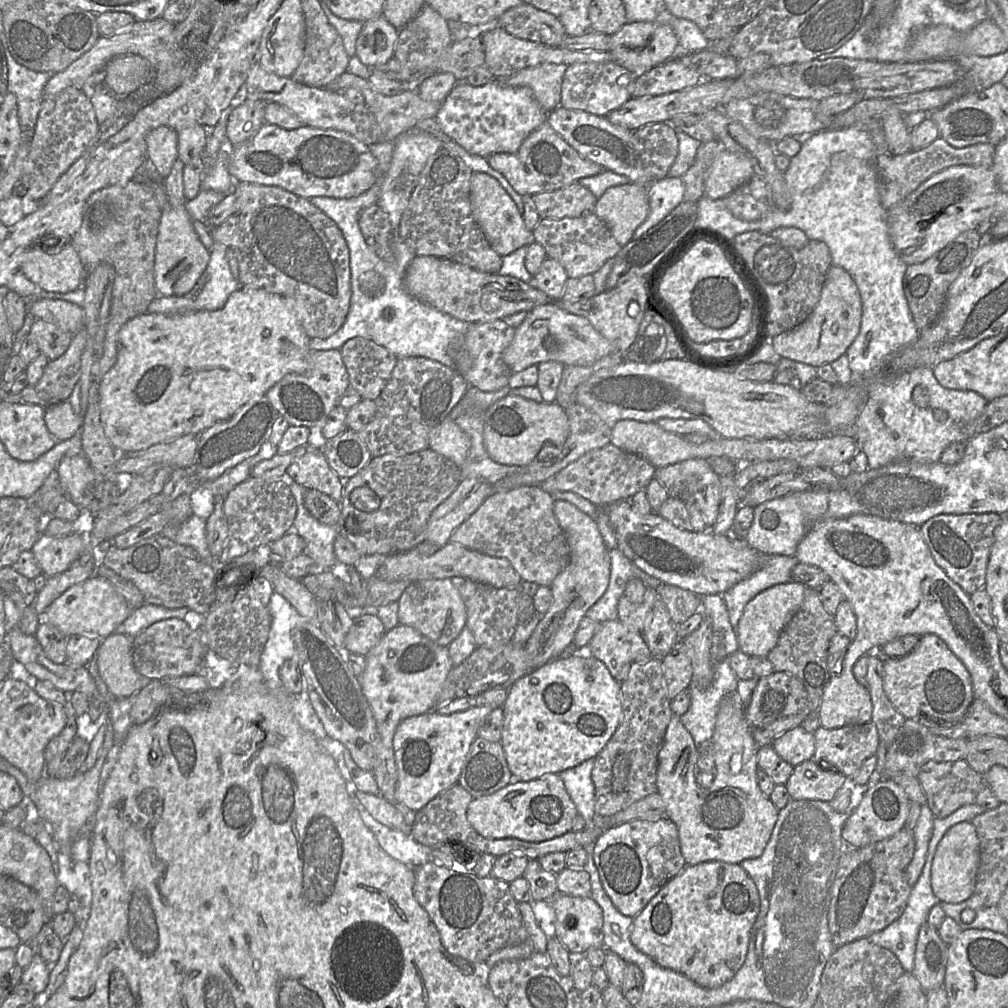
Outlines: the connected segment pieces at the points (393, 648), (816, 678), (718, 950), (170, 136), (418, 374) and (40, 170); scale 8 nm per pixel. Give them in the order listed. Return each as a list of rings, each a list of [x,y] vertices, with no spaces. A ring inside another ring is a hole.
[[[399,624],[385,632],[381,640],[365,656],[366,667],[358,678],[376,721],[379,734],[376,767],[373,770],[380,795],[395,803],[398,771],[393,737],[402,720],[434,709],[448,673],[453,668],[448,648],[440,646],[413,627]]]
[[[807,588],[800,609],[782,630],[776,646],[768,653],[767,659],[775,671],[784,671],[796,676],[808,692],[808,709],[798,714],[778,719],[763,729],[763,734],[771,739],[784,732],[801,726],[803,720],[813,711],[818,711],[823,692],[831,678],[827,656],[830,641],[837,632],[834,616],[823,607],[818,589]]]
[[[708,861],[686,866],[677,876],[665,884],[661,890],[648,902],[636,917],[631,928],[631,942],[642,953],[649,956],[661,967],[671,969],[685,975],[694,983],[705,988],[716,988],[731,980],[745,962],[751,929],[760,911],[760,898],[757,887],[740,864],[729,864],[721,861]]]
[[[167,126],[153,129],[147,134],[146,157],[164,180],[178,158],[178,133]]]
[[[424,357],[397,358],[391,377],[374,400],[376,414],[358,435],[365,442],[372,458],[386,454],[404,456],[429,448],[429,434],[458,404],[469,388],[468,382],[456,370]]]
[[[68,88],[42,101],[29,152],[13,193],[35,201],[46,199],[57,180],[78,160],[98,136],[99,123],[94,107],[83,90]]]

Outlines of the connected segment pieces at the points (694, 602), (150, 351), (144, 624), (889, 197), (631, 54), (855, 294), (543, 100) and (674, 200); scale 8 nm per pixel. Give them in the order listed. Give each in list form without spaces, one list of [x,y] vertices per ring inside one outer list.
[[[662,584],[658,596],[665,603],[672,621],[679,625],[702,608],[702,596],[670,584]]]
[[[241,286],[228,297],[223,307],[213,311],[187,311],[178,314],[143,313],[127,321],[118,332],[117,361],[104,375],[99,392],[100,420],[106,437],[117,451],[134,452],[173,440],[186,434],[201,434],[217,422],[229,419],[241,406],[253,398],[260,398],[285,375],[309,373],[310,338],[305,332],[290,298],[264,289]]]
[[[144,604],[139,608],[133,609],[129,617],[114,632],[134,638],[158,621],[169,618],[184,619],[189,610],[186,607],[171,609],[154,604]]]
[[[939,136],[928,146],[921,149],[913,149],[902,155],[879,153],[876,160],[876,172],[883,207],[886,211],[889,211],[920,184],[945,168],[958,165],[992,168],[995,149],[995,145],[988,143],[955,148]]]
[[[630,22],[609,38],[610,54],[614,62],[636,76],[648,72],[672,58],[677,57],[678,40],[674,31],[665,24],[653,22]]]
[[[831,265],[822,287],[820,298],[810,315],[795,328],[785,331],[770,342],[782,358],[814,367],[831,364],[845,354],[857,337],[862,318],[862,300],[851,275],[842,267]]]
[[[541,64],[524,68],[505,79],[497,79],[506,86],[527,87],[540,107],[549,114],[560,106],[561,85],[567,66]]]
[[[665,177],[647,185],[649,215],[634,231],[632,240],[636,240],[650,228],[658,224],[676,206],[684,201],[684,184],[681,177]]]

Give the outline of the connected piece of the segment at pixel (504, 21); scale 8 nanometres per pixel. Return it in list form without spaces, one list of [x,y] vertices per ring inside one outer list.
[[[528,1],[506,10],[496,23],[519,39],[549,47],[559,47],[566,36],[564,27],[555,16],[538,10]]]

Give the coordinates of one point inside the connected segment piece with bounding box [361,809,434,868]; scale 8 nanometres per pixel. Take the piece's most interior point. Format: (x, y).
(400, 845)

